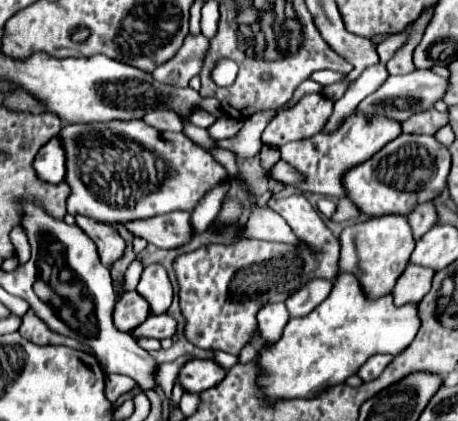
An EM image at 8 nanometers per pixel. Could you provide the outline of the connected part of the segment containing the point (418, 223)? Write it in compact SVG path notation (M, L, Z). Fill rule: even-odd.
M432 202L426 204L418 204L418 208L414 208L414 212L408 214L408 222L412 226L412 234L414 238L422 238L438 220L438 212L436 206Z

